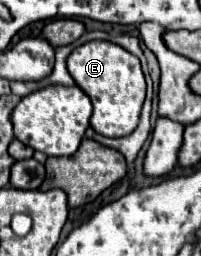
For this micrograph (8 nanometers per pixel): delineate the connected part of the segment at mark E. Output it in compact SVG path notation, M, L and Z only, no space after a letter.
M86 42L68 56L68 72L94 104L90 126L98 134L108 138L122 138L134 132L146 98L146 80L140 68L140 60L134 54L112 42Z

